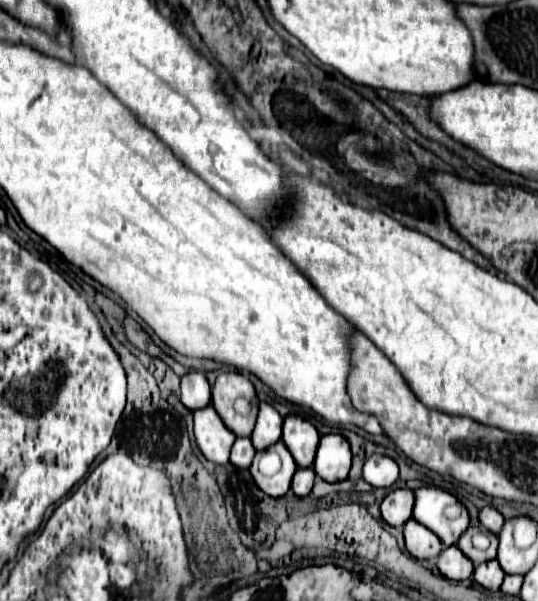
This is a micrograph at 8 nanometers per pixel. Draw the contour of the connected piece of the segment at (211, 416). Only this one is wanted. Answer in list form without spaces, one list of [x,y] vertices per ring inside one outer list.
[[[212,404],[194,410],[194,438],[206,460],[226,464],[236,434],[230,432]]]

